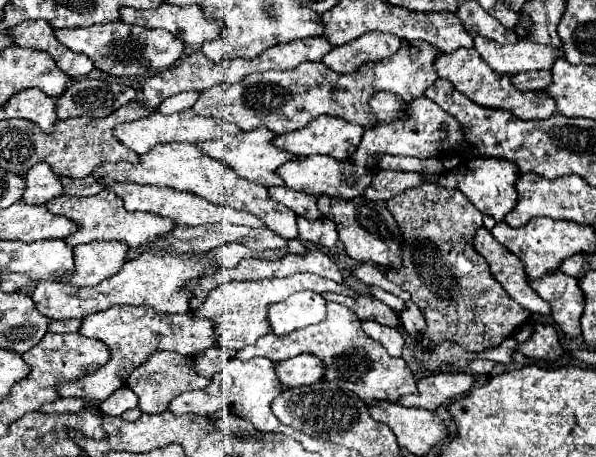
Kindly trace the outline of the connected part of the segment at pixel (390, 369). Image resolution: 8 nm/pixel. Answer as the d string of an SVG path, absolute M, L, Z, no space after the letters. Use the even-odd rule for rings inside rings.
M328 303L328 321L322 321L322 325L310 325L282 337L264 335L254 345L248 345L246 349L238 351L236 357L240 361L250 361L252 357L282 361L300 353L310 353L318 357L326 367L326 381L332 381L356 393L364 403L370 403L374 399L396 403L400 395L416 391L416 381L406 361L402 357L390 357L380 343L376 343L362 331L358 315L340 303Z

